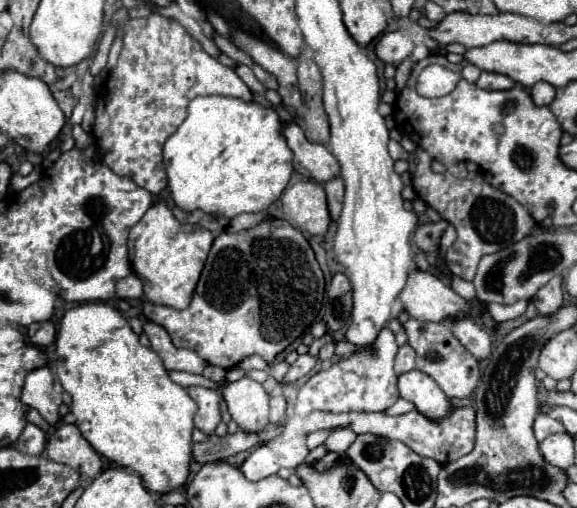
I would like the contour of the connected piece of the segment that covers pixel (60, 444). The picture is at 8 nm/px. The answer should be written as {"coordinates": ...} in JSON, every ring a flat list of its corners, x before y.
{"coordinates":[[60,424,46,444,48,456,58,462,78,470,84,478,84,484,94,480,98,474,98,462,102,468,102,460,98,460,98,452,92,444,80,434,76,424]]}

